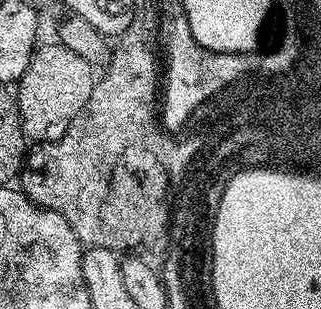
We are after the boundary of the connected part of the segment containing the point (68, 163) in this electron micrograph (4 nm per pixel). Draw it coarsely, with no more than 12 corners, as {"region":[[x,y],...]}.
{"region":[[133,19],[86,106],[18,184],[81,245],[163,266],[191,148],[158,119]]}

